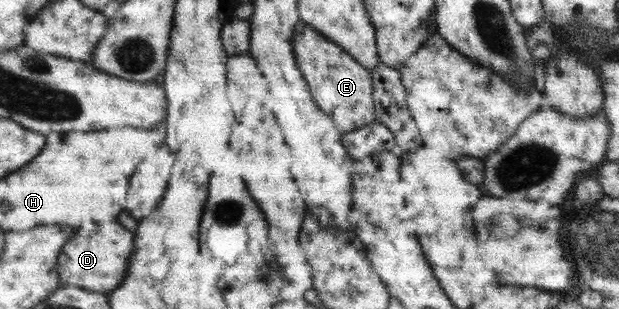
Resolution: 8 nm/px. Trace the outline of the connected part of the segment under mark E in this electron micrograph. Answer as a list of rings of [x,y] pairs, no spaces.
[[[302,21],[294,29],[293,51],[314,102],[334,121],[341,133],[352,132],[375,121],[370,69],[358,64],[343,48]]]

